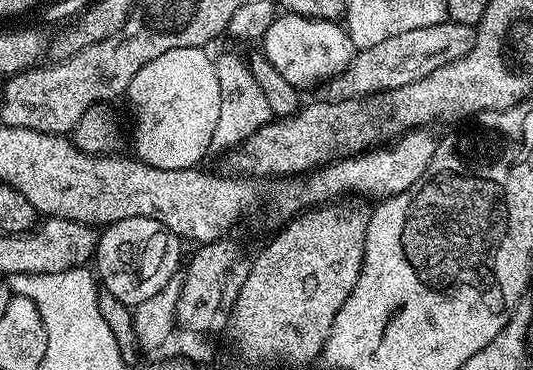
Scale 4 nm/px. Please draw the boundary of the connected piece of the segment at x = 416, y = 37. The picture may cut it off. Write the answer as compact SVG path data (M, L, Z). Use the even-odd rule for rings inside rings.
M453 20L442 21L433 27L416 27L413 31L401 31L401 35L389 35L373 47L356 52L355 58L336 77L326 82L328 101L354 101L397 87L405 87L417 79L425 79L437 67L459 63L466 58L475 42L475 29Z

